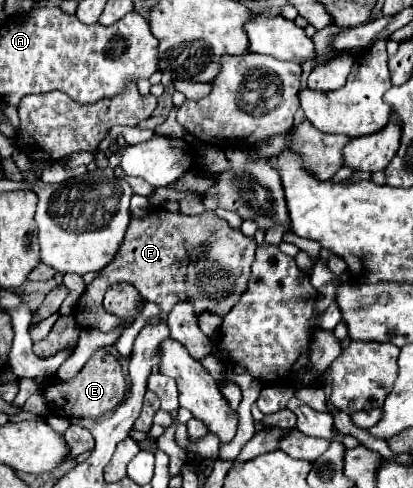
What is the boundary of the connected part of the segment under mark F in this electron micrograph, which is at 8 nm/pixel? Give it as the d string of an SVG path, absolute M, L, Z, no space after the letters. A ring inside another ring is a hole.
M152 209L142 219L132 217L114 263L106 265L86 287L86 299L92 299L92 305L102 305L104 293L112 283L132 281L138 285L138 291L145 300L160 307L162 317L168 317L180 301L192 301L196 315L214 313L224 317L248 289L254 251L254 237L246 237L240 229L232 229L212 211L188 217L166 209ZM204 245L208 249L192 257L192 253Z

